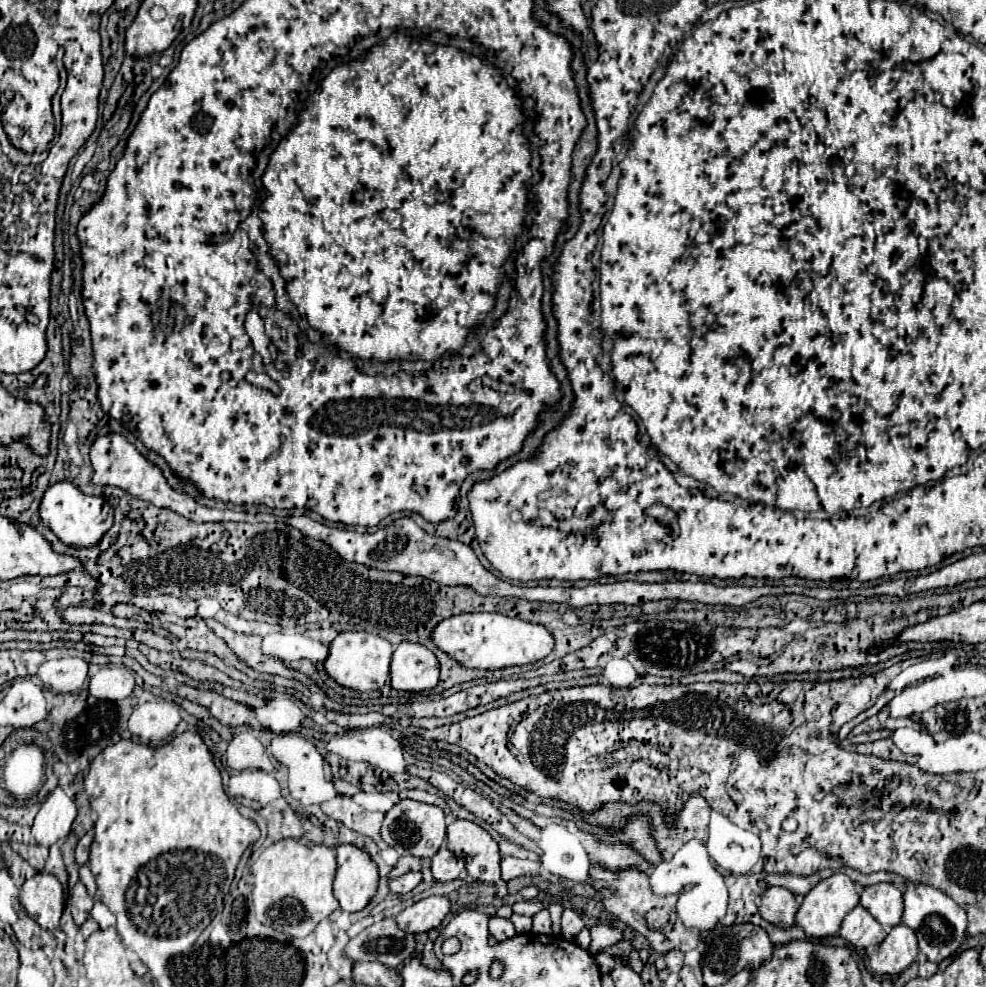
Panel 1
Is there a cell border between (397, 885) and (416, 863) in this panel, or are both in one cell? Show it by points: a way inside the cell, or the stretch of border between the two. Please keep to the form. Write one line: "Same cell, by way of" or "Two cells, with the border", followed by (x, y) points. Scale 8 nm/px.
Two cells, with the border (389, 879), (404, 876), (405, 874), (408, 874), (412, 871), (422, 871)

